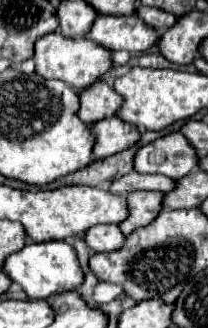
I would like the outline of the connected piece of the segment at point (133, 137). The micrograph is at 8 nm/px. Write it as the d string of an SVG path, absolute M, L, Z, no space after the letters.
M120 118L96 122L92 126L92 130L96 134L94 154L98 160L104 160L104 158L114 156L114 154L124 152L124 150L130 150L142 138L142 132L136 126L132 126Z

